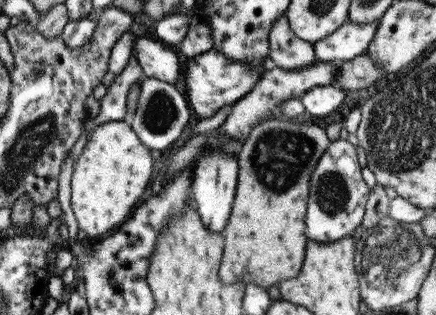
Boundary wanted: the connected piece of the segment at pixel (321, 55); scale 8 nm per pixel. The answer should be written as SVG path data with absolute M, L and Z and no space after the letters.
M348 19L337 31L313 44L317 61L343 63L367 53L377 28L377 22L366 24Z

